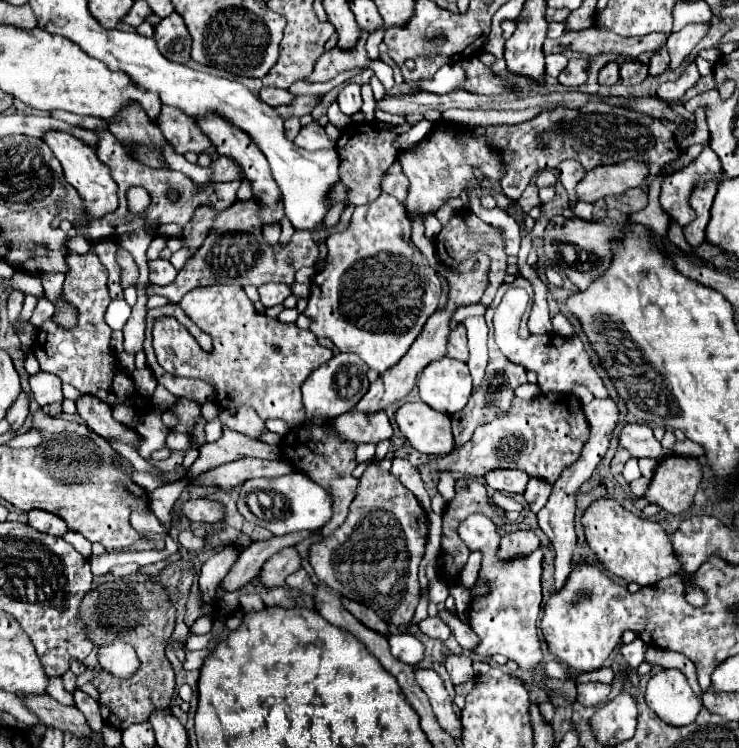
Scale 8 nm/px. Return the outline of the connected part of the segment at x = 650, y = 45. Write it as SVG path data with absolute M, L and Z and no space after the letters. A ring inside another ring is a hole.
M592 26L590 30L582 32L568 32L556 40L546 40L544 42L544 54L620 54L620 56L640 56L642 52L656 52L666 44L668 36L658 36L650 34L644 38L634 38L634 40L622 40L614 32L604 32Z

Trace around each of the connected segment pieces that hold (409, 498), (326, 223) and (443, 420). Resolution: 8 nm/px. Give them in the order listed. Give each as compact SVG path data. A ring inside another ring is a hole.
M372 458L364 474L360 476L356 498L350 504L350 514L342 526L338 526L332 536L314 542L308 548L308 562L314 568L320 582L330 586L338 596L360 602L372 608L382 620L388 624L404 626L414 618L414 610L420 600L420 582L418 582L418 566L424 556L428 534L428 518L424 508L418 504L416 496L402 486L398 478L390 472L382 472L378 468L378 460Z
M337 203L333 204L331 209L328 211L328 213L326 214L326 216L324 217L323 223L320 224L320 228L323 227L333 227L335 226L339 220L340 220L340 216L341 213L344 209L344 205Z
M424 402L402 404L396 422L406 440L424 454L446 456L454 448L450 418Z

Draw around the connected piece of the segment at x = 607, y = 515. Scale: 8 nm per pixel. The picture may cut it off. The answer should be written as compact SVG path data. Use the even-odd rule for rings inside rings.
M612 498L596 500L584 514L582 524L586 528L586 542L588 546L598 554L600 562L616 576L624 578L626 582L638 582L640 586L650 586L660 582L662 578L680 576L686 588L686 600L688 604L700 608L706 604L706 594L700 586L692 582L692 574L684 572L680 560L674 554L672 542L664 528L658 522L642 520L636 514L624 510L618 502Z

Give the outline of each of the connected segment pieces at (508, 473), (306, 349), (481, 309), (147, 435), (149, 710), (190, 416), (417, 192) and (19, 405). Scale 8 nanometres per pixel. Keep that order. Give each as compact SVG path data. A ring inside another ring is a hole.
M498 470L498 472L490 472L490 476L486 476L486 484L490 488L506 492L506 494L524 494L528 476L522 470Z
M214 286L214 288L196 288L194 292L188 292L180 306L190 316L190 320L200 326L206 334L214 340L214 352L204 352L194 336L178 324L174 318L162 318L154 324L154 350L158 364L174 374L174 376L188 376L188 378L200 378L214 386L216 390L216 404L224 410L234 410L238 406L252 406L262 420L268 418L282 418L290 428L296 428L306 420L304 404L302 404L302 382L322 364L326 364L332 358L332 350L318 344L316 336L310 330L300 330L296 324L282 324L276 318L270 318L266 314L258 314L244 294L242 288L234 286Z
M478 303L476 305L470 305L465 307L458 308L458 312L454 314L454 322L462 322L464 318L472 317L472 316L480 316L480 314L485 314L486 307L482 305L481 303Z
M153 408L152 412L149 410L140 417L136 426L136 431L143 437L138 453L144 459L148 459L152 452L162 448L166 442L169 430L164 426L161 414L158 408Z
M108 582L92 590L90 596L82 600L82 620L90 624L90 640L96 646L106 646L114 640L122 640L134 646L140 660L140 668L132 678L116 678L110 672L100 672L94 676L92 684L100 692L98 702L104 722L118 730L126 730L136 722L148 720L156 710L168 708L176 688L174 670L164 654L166 640L172 636L176 620L176 610L168 598L168 592L156 582Z
M178 398L178 402L170 408L174 412L178 412L178 418L180 418L180 424L174 428L176 432L184 432L184 434L190 434L192 432L192 426L194 426L194 420L196 416L200 414L200 406L192 400L186 400L186 398Z
M438 124L430 136L426 136L418 146L412 150L406 150L398 156L404 174L410 180L410 190L406 198L406 208L410 212L410 218L416 218L416 210L420 210L420 216L424 218L428 212L436 212L448 198L460 196L462 190L466 190L468 180L474 178L472 168L478 166L486 178L490 178L494 184L502 178L502 160L496 156L494 148L486 144L482 138L474 138L472 130L466 134L466 144L460 144L460 136L464 136L460 126L452 124Z
M22 392L14 404L14 408L10 408L10 412L6 414L6 420L10 422L12 430L20 430L24 426L28 418L28 396Z

